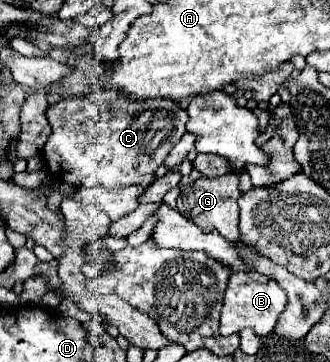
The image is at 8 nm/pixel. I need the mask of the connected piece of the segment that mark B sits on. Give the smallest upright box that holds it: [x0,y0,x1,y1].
[220,271,288,337]

